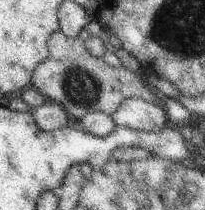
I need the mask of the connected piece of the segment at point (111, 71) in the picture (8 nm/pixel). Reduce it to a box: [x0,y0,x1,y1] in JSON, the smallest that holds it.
[30,31,158,121]

